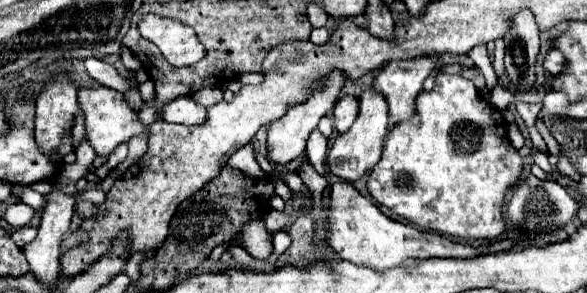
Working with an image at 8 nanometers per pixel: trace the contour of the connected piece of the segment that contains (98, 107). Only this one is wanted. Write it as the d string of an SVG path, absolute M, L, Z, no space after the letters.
M81 88L79 90L79 104L85 112L85 126L87 126L87 140L91 142L91 146L95 148L97 156L103 156L107 158L121 142L129 140L131 136L135 134L141 134L143 132L143 126L137 118L137 112L133 112L125 100L123 100L123 94L121 92L115 92L111 88Z

